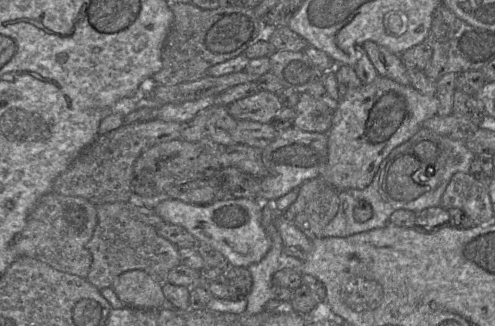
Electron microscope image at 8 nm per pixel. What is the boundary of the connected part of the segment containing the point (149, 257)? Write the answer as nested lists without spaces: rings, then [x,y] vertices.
[[[127,203],[95,205],[97,225],[87,243],[92,264],[86,280],[98,290],[112,287],[114,280],[131,270],[141,270],[160,283],[167,283],[171,269],[180,264],[179,247],[160,236],[156,228],[142,223],[131,214]]]

